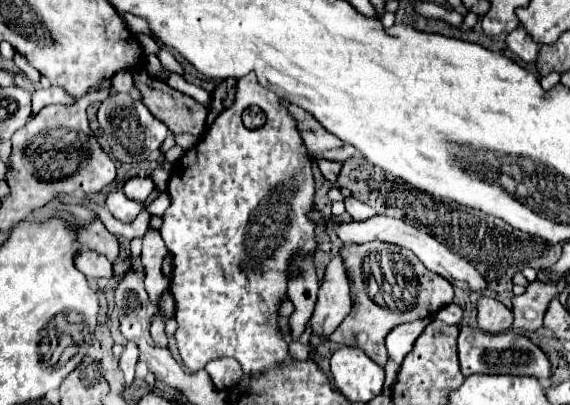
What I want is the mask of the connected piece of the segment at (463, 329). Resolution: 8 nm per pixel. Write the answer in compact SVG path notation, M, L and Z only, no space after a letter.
M450 303L442 307L442 321L446 325L458 327L458 355L460 355L460 369L468 377L472 373L506 373L506 375L532 375L538 379L550 377L550 361L542 353L540 347L536 347L530 339L506 331L506 333L486 333L480 329L472 329L468 325L460 325L462 321L462 309L456 303Z

